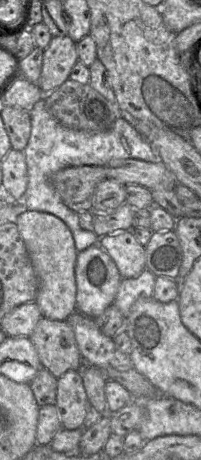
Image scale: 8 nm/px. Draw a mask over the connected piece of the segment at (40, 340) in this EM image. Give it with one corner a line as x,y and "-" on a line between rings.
42,317
29,337
43,368
60,378
70,370
78,370
85,362
74,332
66,321

